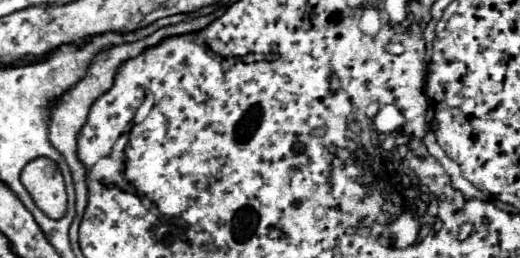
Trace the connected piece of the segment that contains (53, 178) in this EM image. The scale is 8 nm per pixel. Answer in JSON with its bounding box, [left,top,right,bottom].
[20,158,68,220]

